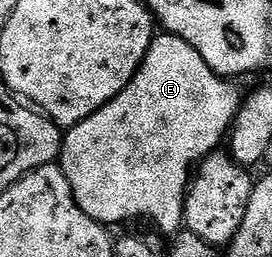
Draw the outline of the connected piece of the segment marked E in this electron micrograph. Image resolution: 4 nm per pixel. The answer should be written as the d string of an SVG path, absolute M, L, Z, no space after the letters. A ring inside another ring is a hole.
M166 33L156 34L155 38L151 40L143 64L137 69L135 76L131 78L131 84L120 95L113 97L113 101L109 101L104 107L97 109L97 113L93 113L85 121L81 121L77 126L70 128L63 136L63 150L60 151L57 162L62 167L69 185L73 189L73 197L80 209L86 215L104 225L123 223L126 219L152 219L159 226L161 234L167 235L166 237L178 235L184 226L183 203L187 199L187 188L193 178L193 168L212 154L218 148L215 146L222 139L224 142L225 136L234 124L236 115L239 114L241 94L239 95L238 89L231 83L234 82L228 81L219 76L213 69L209 69L209 65L205 65L205 61L201 57L201 53L197 53L197 49L193 49L193 45L181 41L181 37Z

